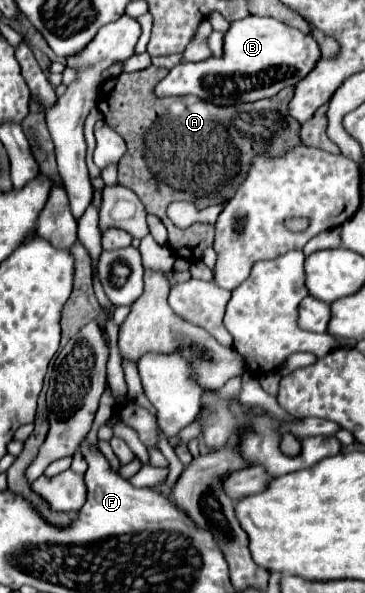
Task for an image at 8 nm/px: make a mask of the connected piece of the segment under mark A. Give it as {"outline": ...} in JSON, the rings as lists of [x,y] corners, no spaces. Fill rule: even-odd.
{"outline":[[[151,65],[131,75],[121,73],[119,77],[107,79],[101,87],[97,109],[105,123],[119,133],[127,145],[119,163],[119,169],[123,169],[121,183],[135,191],[147,213],[159,217],[167,227],[171,251],[177,257],[195,263],[201,259],[203,251],[213,245],[215,227],[203,223],[195,223],[187,229],[175,227],[167,217],[169,203],[189,201],[197,207],[197,211],[201,211],[213,205],[213,199],[217,199],[217,203],[229,201],[237,187],[245,181],[253,155],[283,155],[289,147],[301,145],[301,125],[287,113],[293,87],[285,87],[271,99],[263,99],[261,111],[239,113],[237,109],[217,107],[197,97],[157,99],[153,95],[153,87],[161,77],[165,77],[165,69]],[[185,173],[201,173],[201,185],[191,179],[193,175]]]}

